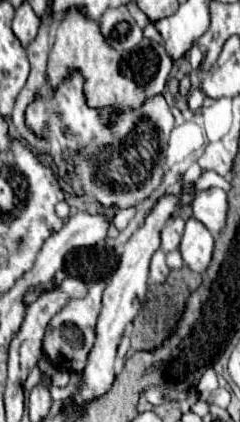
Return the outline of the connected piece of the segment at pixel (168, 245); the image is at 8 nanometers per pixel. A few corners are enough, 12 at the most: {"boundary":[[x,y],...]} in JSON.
{"boundary":[[180,215],[162,229],[162,251],[176,251],[184,231]]}

